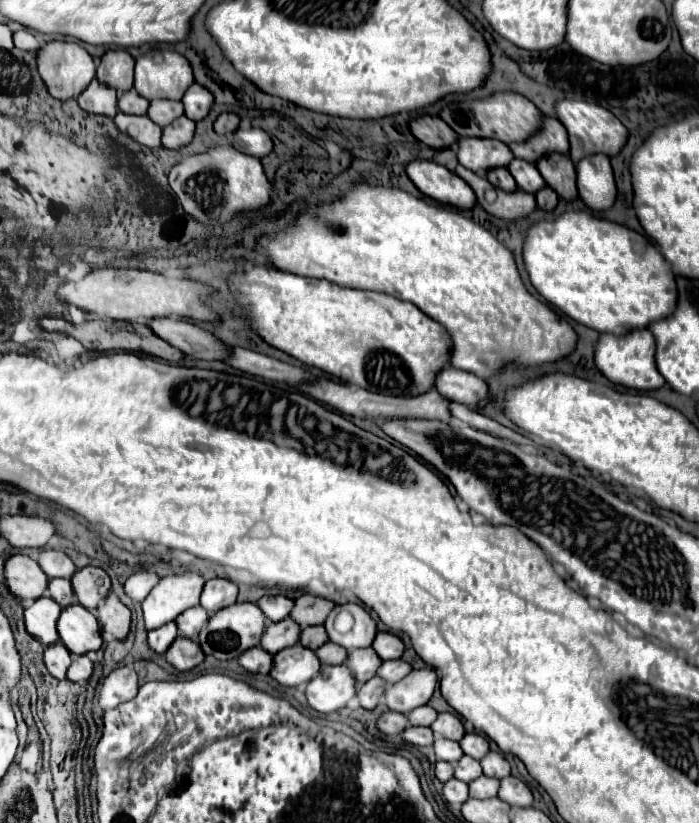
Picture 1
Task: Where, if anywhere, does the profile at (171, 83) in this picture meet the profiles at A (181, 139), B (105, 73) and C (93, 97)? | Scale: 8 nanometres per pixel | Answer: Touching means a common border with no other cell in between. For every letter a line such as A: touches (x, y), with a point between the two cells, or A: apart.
A: apart
B: touches (133, 74)
C: apart

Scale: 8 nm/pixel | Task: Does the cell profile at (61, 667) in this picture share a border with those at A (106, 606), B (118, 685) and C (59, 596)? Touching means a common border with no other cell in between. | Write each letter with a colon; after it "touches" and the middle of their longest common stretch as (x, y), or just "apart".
A: apart
B: apart
C: apart

